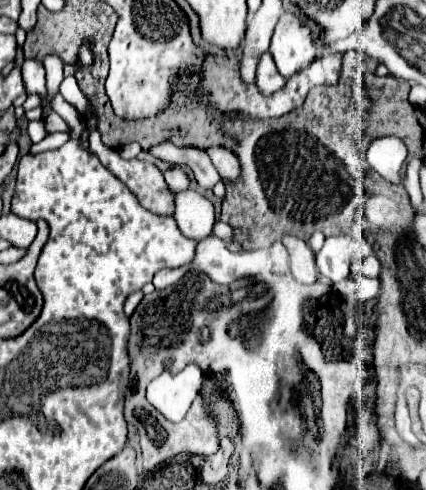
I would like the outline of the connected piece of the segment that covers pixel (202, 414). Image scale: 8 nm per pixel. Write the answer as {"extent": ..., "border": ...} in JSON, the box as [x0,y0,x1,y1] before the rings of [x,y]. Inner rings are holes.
{"extent":[141,400,219,470],"border":[[[195,400],[193,406],[191,406],[191,410],[187,412],[187,416],[185,416],[179,424],[165,420],[165,424],[161,424],[161,428],[165,430],[165,440],[163,440],[163,444],[157,446],[157,444],[153,444],[149,438],[143,438],[143,440],[141,440],[143,458],[145,458],[145,462],[143,462],[145,470],[153,468],[155,464],[167,460],[167,458],[173,458],[173,456],[177,456],[177,454],[181,454],[181,452],[191,452],[191,454],[199,454],[199,456],[211,456],[211,454],[215,454],[215,452],[219,450],[217,420],[215,420],[215,416],[211,414],[209,406],[207,406],[203,400]]]}

